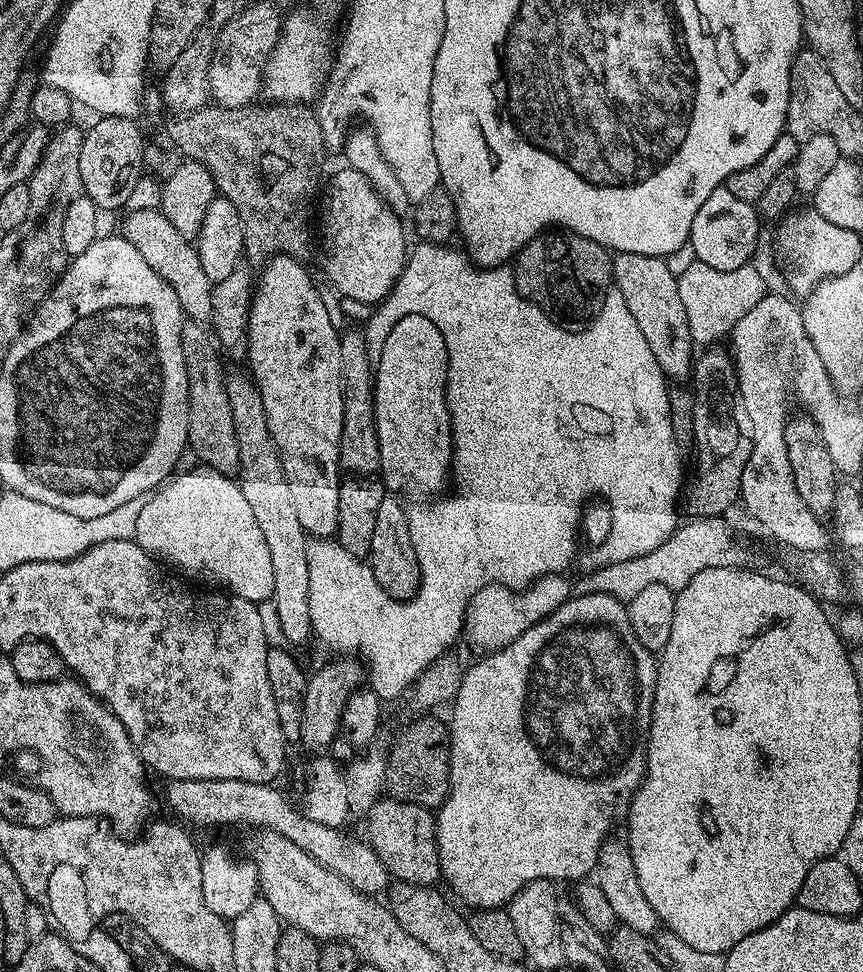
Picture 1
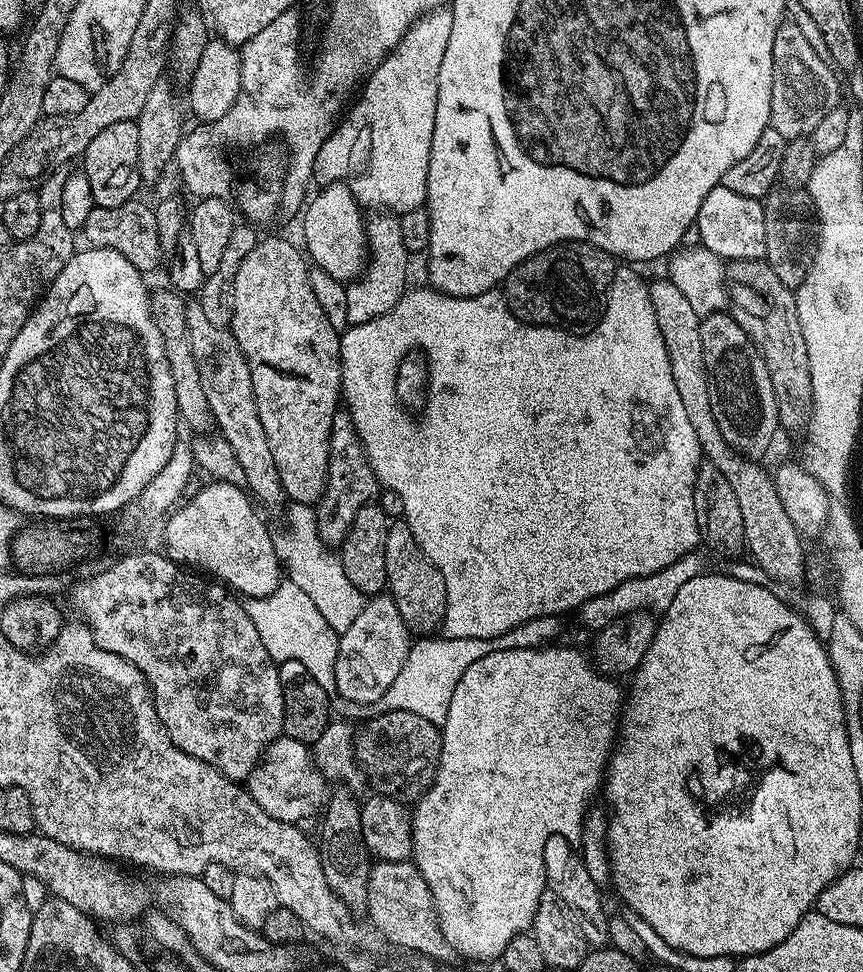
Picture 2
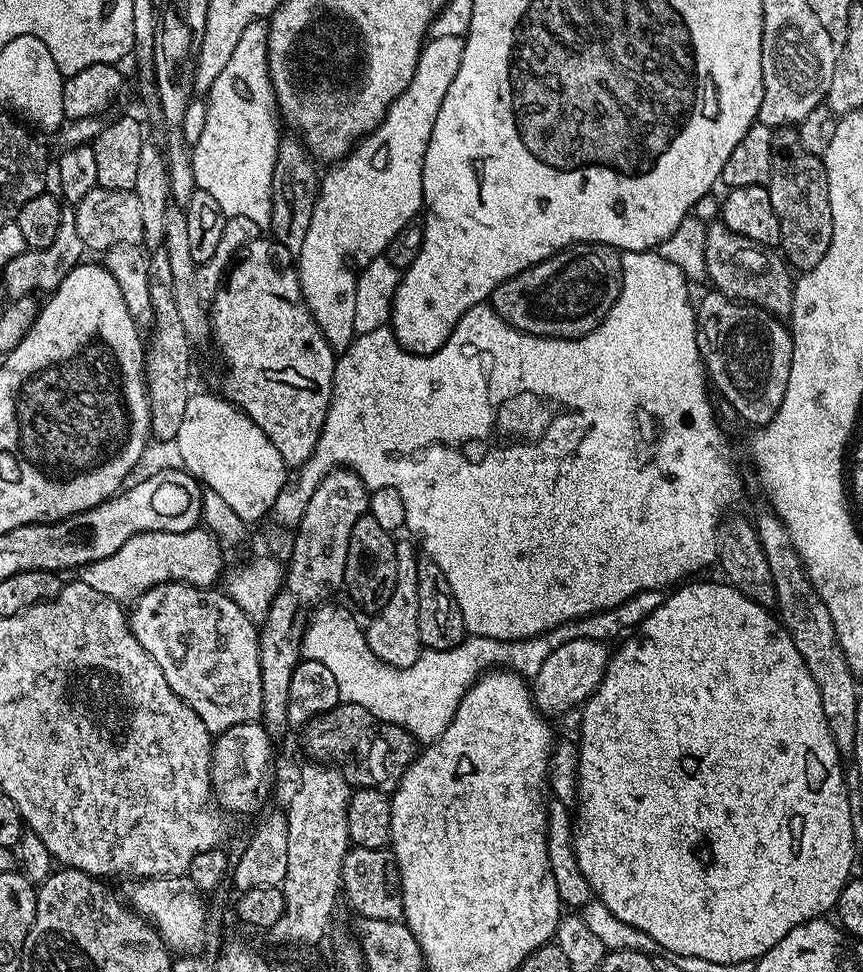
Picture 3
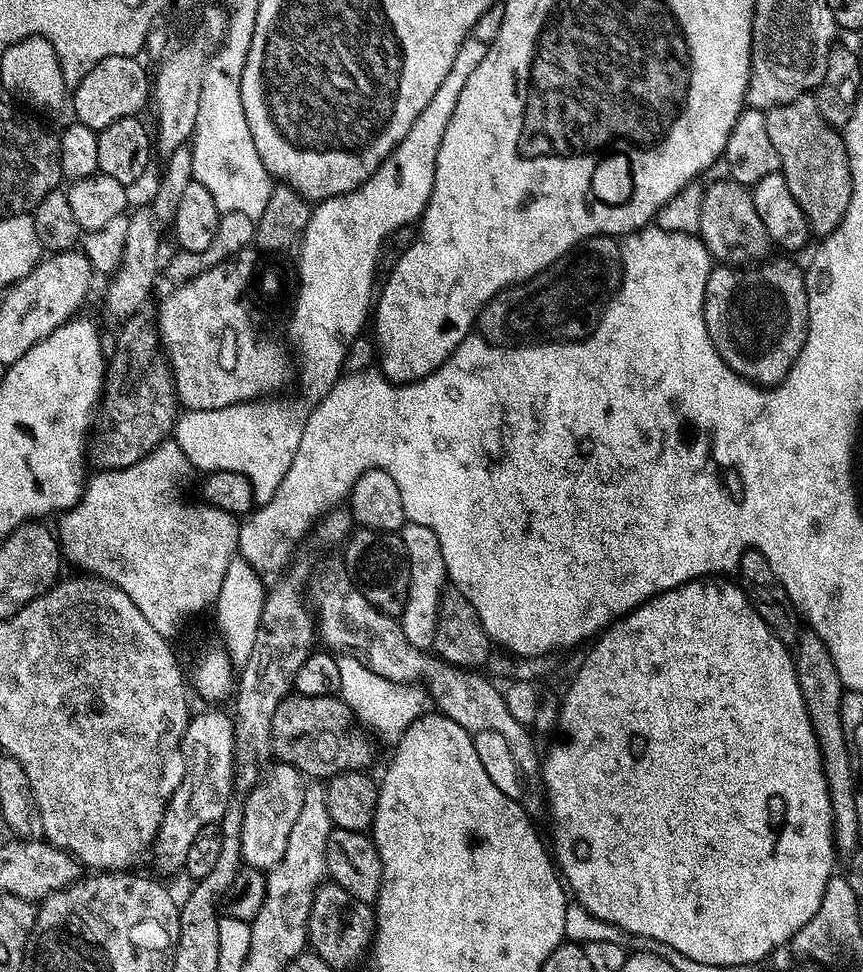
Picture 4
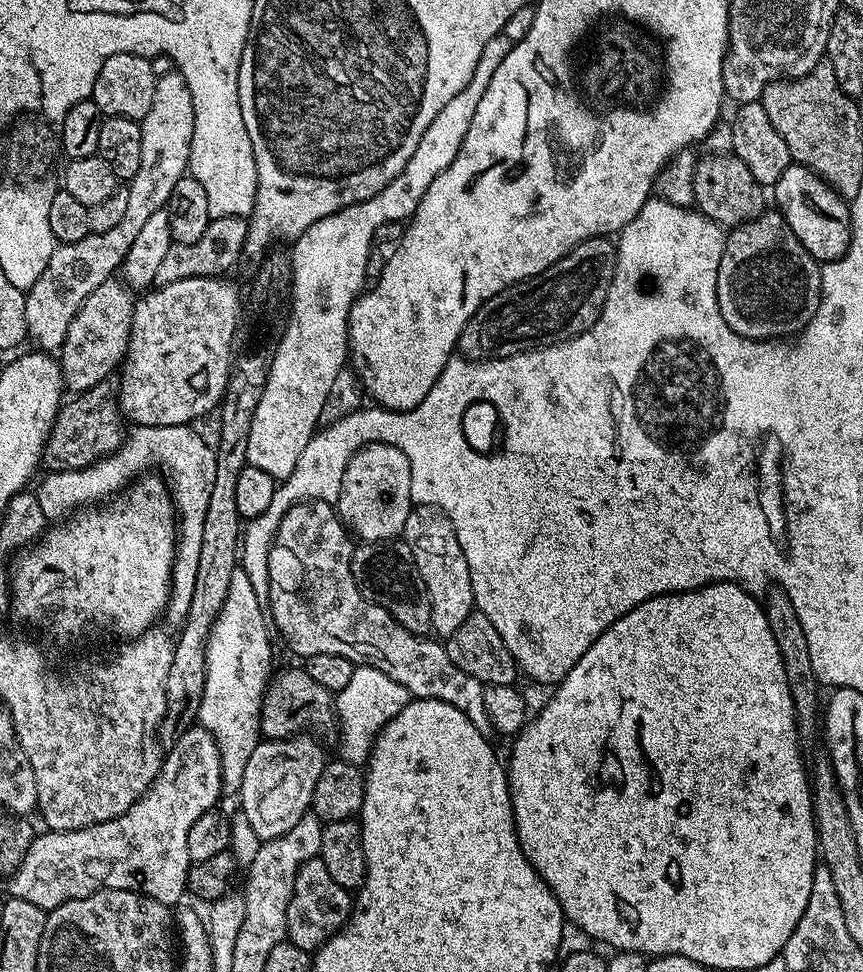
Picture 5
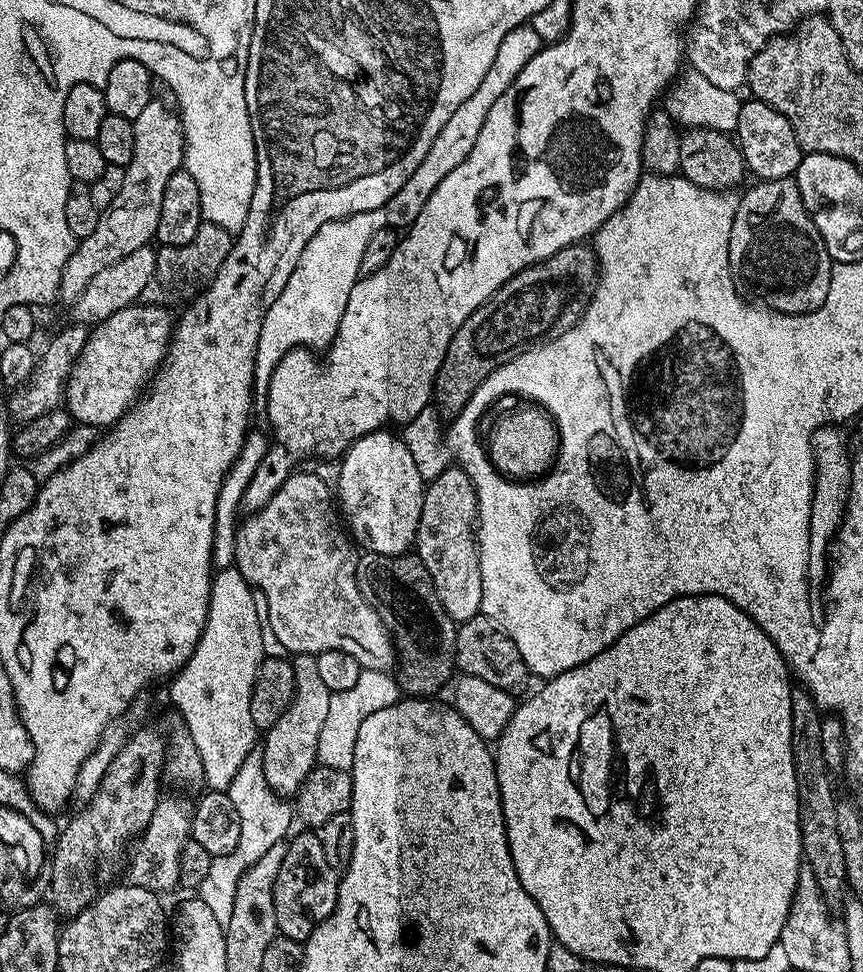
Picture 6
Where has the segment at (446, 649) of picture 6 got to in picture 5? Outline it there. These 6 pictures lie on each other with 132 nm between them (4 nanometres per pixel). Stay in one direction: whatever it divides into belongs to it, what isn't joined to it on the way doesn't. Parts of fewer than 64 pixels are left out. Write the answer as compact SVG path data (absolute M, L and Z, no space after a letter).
M360 542L352 549L352 576L356 579L356 586L368 597L369 600L374 601L378 606L382 606L389 612L395 620L397 620L403 628L408 632L413 632L415 636L428 636L432 632L432 623L430 622L430 614L432 613L432 607L430 606L430 598L428 597L428 591L426 590L426 582L422 582L422 574L418 574L418 566L414 562L414 554L412 553L412 547L409 544L403 542Z

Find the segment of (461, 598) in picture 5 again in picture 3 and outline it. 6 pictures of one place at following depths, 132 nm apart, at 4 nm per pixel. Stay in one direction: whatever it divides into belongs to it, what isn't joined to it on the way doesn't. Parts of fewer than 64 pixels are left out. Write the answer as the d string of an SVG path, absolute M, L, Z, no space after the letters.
M402 538L396 540L396 557L398 558L398 578L394 594L382 605L379 613L371 617L366 624L368 645L378 659L395 668L414 666L420 657L422 645L418 634L418 548Z

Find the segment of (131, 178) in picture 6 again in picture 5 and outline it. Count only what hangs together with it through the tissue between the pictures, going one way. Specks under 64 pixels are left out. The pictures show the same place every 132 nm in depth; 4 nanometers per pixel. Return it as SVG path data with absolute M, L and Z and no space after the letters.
M173 70L164 77L156 78L154 102L150 102L150 110L143 120L139 121L139 125L142 130L142 162L138 165L138 174L134 174L134 178L127 181L126 211L118 221L118 226L114 226L114 230L93 232L86 238L82 238L82 242L57 246L54 254L50 254L50 262L46 262L46 270L42 270L38 282L34 282L34 286L27 289L26 326L31 343L36 343L33 345L37 349L52 354L64 345L64 339L70 330L74 314L78 314L82 302L86 302L86 298L90 298L90 294L94 290L98 290L98 286L102 286L102 282L113 279L115 272L112 271L115 268L117 271L123 265L130 246L134 246L134 238L138 238L138 234L142 231L142 225L159 208L167 205L178 178L182 178L189 171L188 159L194 138L194 102L190 98L190 86L186 86L186 78L182 78L180 72Z

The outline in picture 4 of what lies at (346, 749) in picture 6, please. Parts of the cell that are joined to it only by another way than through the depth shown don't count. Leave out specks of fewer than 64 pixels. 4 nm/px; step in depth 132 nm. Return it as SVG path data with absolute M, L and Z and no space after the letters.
M352 656L339 657L338 674L342 674L342 686L338 693L340 699L347 702L357 720L377 741L385 740L388 746L395 746L402 734L406 734L408 727L429 711L428 689L419 683L403 684L390 678L382 678L382 674L374 674L374 670Z

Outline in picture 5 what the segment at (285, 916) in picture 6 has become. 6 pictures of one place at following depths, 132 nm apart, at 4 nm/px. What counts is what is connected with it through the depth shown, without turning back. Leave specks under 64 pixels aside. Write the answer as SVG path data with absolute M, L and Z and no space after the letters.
M319 858L307 860L296 871L294 890L290 894L290 902L286 908L287 943L298 946L298 950L306 950L310 954L315 954L335 932L340 931L347 924L348 917L352 914L353 903L353 893L347 888L338 886L338 882L334 882L334 878L330 878L330 870L326 870L326 866Z

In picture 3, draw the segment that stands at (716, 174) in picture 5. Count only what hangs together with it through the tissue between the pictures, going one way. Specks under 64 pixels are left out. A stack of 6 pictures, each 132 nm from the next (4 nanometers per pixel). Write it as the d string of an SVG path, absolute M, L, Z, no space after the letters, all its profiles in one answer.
M722 222L708 224L706 270L707 279L712 280L711 287L730 300L757 304L759 308L764 308L772 315L781 318L787 317L787 312L792 308L794 276L792 280L793 273L783 255L730 230Z

